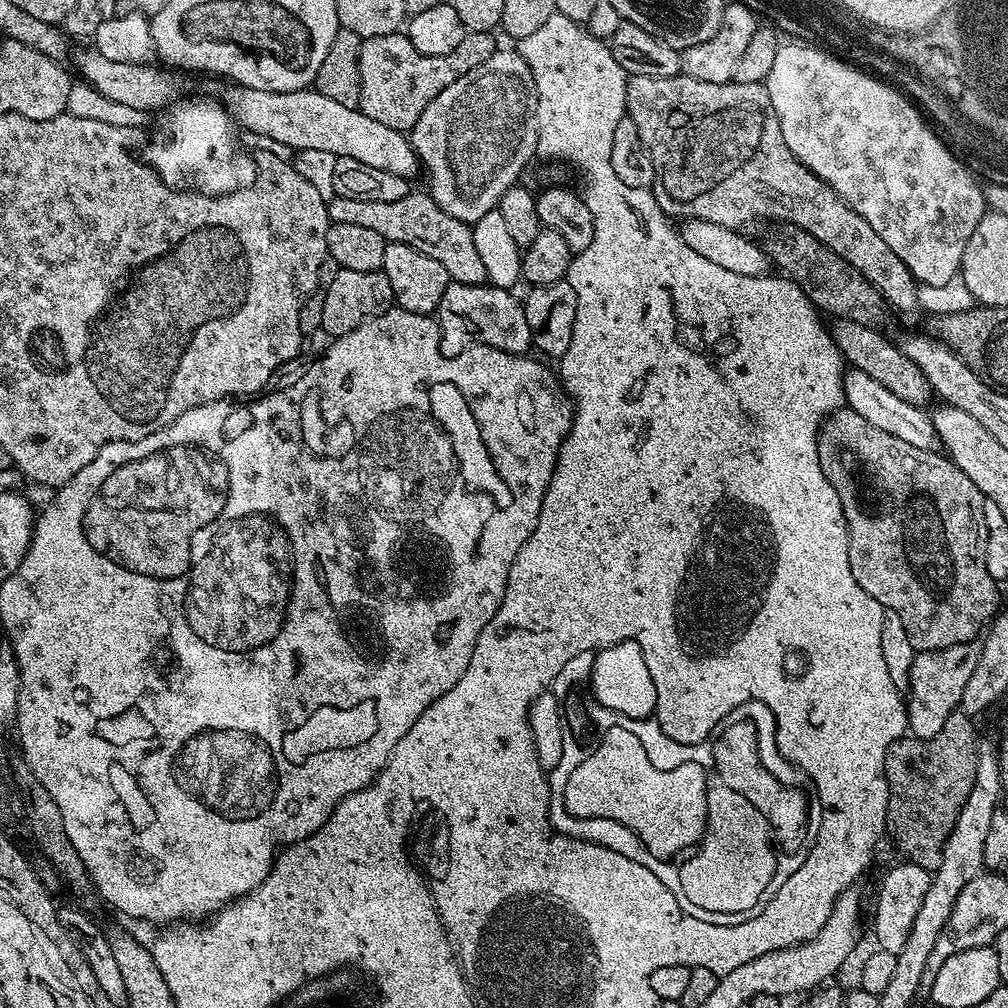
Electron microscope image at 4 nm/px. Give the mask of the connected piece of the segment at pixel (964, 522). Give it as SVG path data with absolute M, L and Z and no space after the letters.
M841 406L832 413L826 424L826 436L832 444L845 448L845 464L835 473L831 473L830 479L839 508L844 512L844 522L848 525L848 557L850 558L850 570L858 582L858 586L881 608L898 614L902 618L902 626L906 626L906 634L910 638L910 646L917 652L933 652L959 644L971 644L989 627L990 621L997 615L1000 604L1000 592L998 582L990 578L986 570L986 526L984 525L984 502L978 486L966 478L960 469L952 463L947 455L939 451L918 450L918 446L910 446L910 442L902 442L902 438L894 438L894 434L886 434L886 430L878 430L878 426L870 426L866 418L862 418L852 408Z

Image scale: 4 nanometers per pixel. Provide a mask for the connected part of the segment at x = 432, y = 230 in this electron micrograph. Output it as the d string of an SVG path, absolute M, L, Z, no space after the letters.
M409 190L398 202L370 202L334 195L327 201L328 219L333 224L350 222L350 226L367 226L382 234L389 244L405 244L446 266L449 281L458 284L483 284L488 279L482 258L474 247L472 229L458 218L446 214L427 191Z

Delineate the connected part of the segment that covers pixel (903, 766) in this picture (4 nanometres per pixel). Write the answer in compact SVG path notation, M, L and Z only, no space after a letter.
M962 710L954 711L946 718L946 726L929 740L901 738L895 740L888 748L884 759L884 777L888 783L888 823L887 831L892 832L896 844L905 852L907 859L913 864L934 870L941 862L940 851L954 830L954 822L958 822L958 814L962 814L962 806L966 806L966 798L970 798L970 790L978 774L978 758L982 741L976 737L973 717Z

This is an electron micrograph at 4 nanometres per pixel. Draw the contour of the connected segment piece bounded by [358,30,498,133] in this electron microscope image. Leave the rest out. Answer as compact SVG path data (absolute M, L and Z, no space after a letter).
M400 30L363 41L358 58L360 111L366 114L366 118L374 118L374 122L382 122L382 126L407 133L418 118L422 118L426 106L430 106L430 102L434 102L450 82L458 82L458 78L474 71L490 58L490 54L497 52L498 44L494 37L492 32L468 32L462 42L458 42L458 46L445 56L419 52Z

